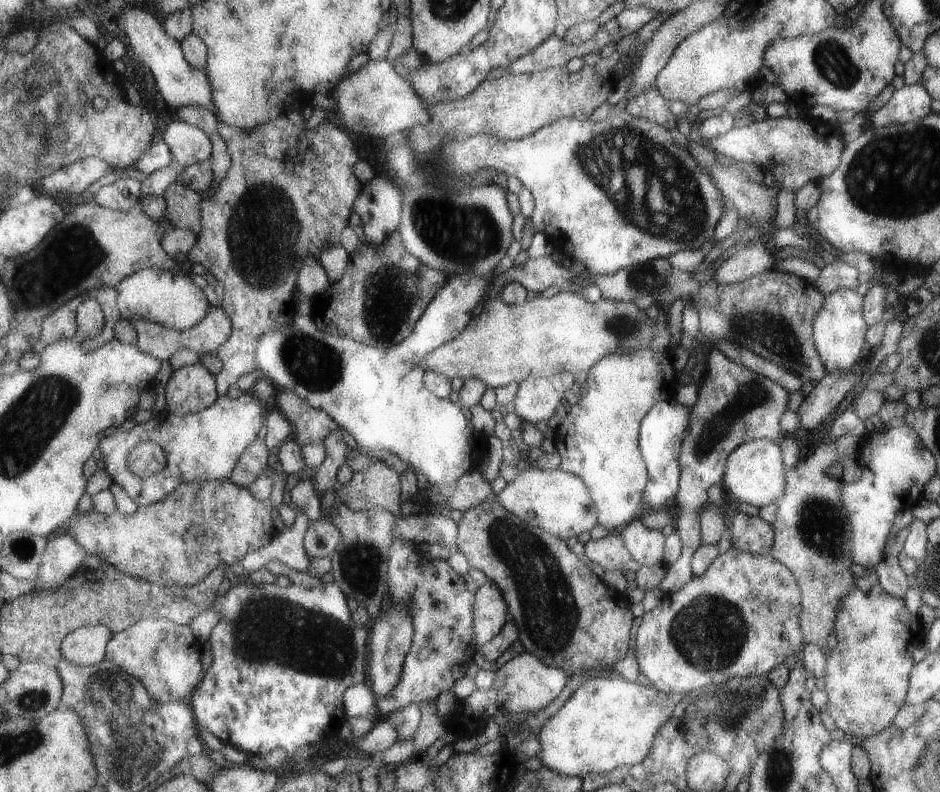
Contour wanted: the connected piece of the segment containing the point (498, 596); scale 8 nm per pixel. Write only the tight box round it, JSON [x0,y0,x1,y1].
[474,581,511,648]

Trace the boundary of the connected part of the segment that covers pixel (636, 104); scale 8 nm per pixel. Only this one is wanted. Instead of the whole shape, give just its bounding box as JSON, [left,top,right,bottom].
[623,86,675,130]

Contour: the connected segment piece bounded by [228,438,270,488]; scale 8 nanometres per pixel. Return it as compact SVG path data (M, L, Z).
M257 438L242 454L228 479L240 487L249 488L265 472L265 467L269 462L269 452L266 441Z

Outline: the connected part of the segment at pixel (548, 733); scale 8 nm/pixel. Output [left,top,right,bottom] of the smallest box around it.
[539,674,682,776]

